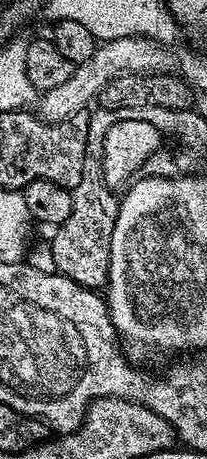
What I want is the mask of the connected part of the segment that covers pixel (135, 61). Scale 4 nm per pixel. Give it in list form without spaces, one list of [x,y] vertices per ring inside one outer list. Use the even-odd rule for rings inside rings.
[[[137,35],[101,42],[91,59],[86,59],[84,63],[75,66],[67,82],[43,92],[40,110],[38,110],[39,116],[50,124],[58,124],[74,118],[87,110],[88,101],[97,100],[107,82],[121,75],[171,74],[175,70],[173,68],[176,65],[176,59],[170,50],[172,49],[169,46],[155,39]]]

